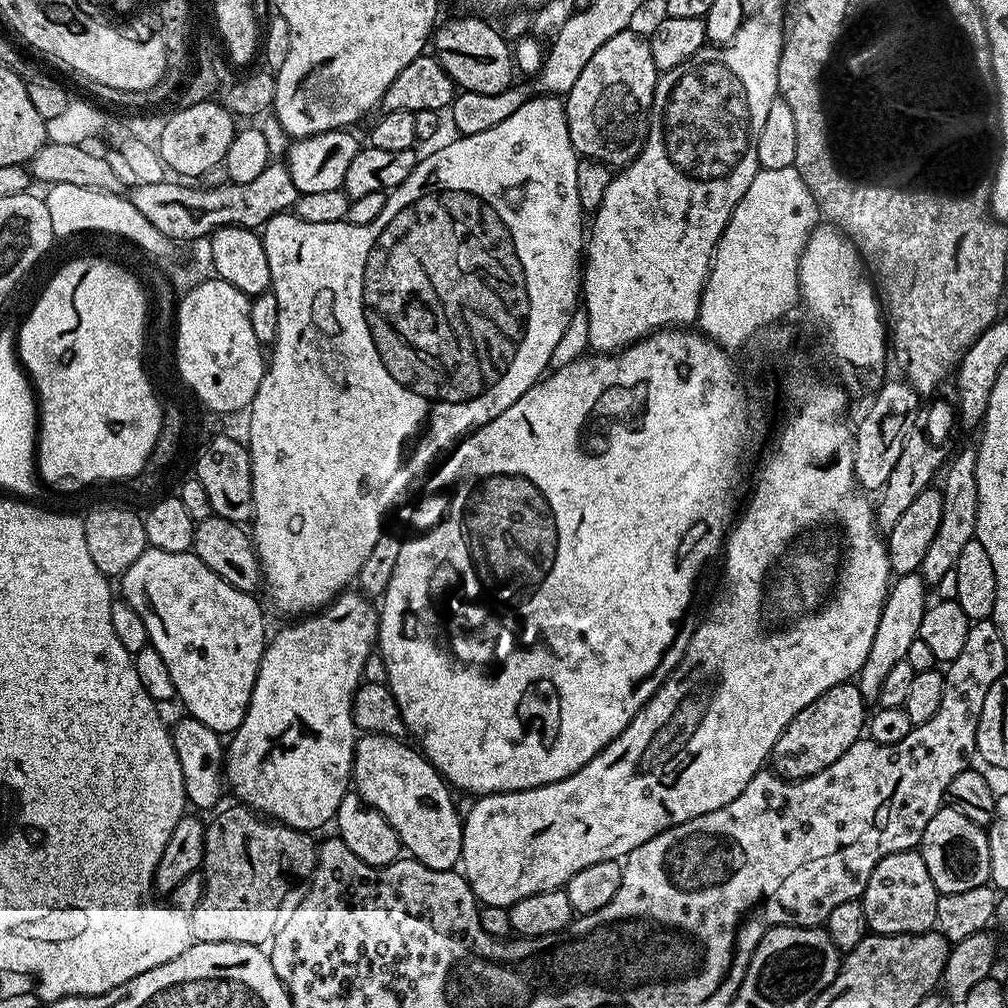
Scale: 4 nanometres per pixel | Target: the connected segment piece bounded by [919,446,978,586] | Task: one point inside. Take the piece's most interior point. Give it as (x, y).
(960, 502)

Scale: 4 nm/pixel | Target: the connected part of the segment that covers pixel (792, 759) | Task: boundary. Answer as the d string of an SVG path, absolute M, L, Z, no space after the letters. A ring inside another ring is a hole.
M859 683L835 684L830 690L826 690L826 694L814 698L814 702L810 702L810 706L806 706L806 710L794 714L790 726L786 726L786 730L782 730L782 734L774 746L770 757L771 767L785 780L805 780L807 776L813 776L826 770L826 766L830 766L830 762L838 762L838 758L842 758L842 754L846 754L846 750L850 750L850 746L854 746L854 742L861 739L866 728L864 707L866 707L866 701L864 695L860 693Z

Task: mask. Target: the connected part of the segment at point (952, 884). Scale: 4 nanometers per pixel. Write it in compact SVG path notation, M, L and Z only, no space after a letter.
M941 806L934 818L926 822L918 851L926 862L926 870L930 870L930 878L937 892L941 894L958 894L962 890L974 890L989 883L990 846L987 831L950 806Z

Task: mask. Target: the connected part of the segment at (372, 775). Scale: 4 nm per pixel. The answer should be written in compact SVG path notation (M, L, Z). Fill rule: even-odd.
M364 734L357 739L352 763L352 784L354 791L363 798L368 807L378 810L398 834L403 851L409 857L422 862L430 870L453 871L460 864L464 825L461 813L456 813L456 804L452 801L453 793L443 776L426 759L423 752L411 743L403 744L403 739L394 736L373 736Z

